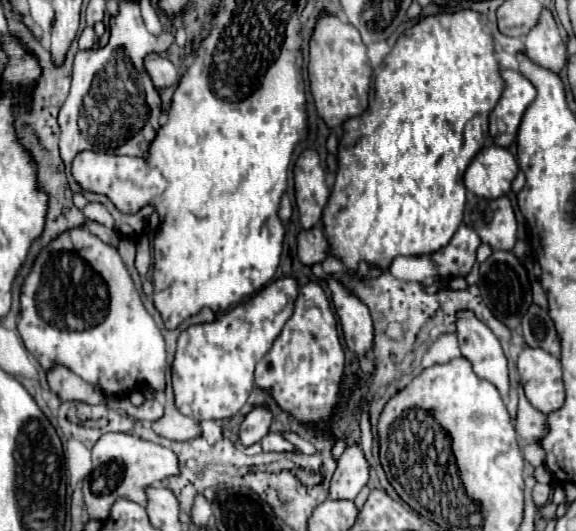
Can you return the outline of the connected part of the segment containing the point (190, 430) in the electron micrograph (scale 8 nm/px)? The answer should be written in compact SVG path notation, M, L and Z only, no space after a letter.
M167 382L167 402L165 402L165 416L157 422L151 424L151 428L163 436L163 438L169 438L169 440L191 440L195 436L201 434L201 428L199 428L199 422L189 418L189 416L183 416L177 408L175 408L175 402L173 402L173 392L171 392L171 384Z

